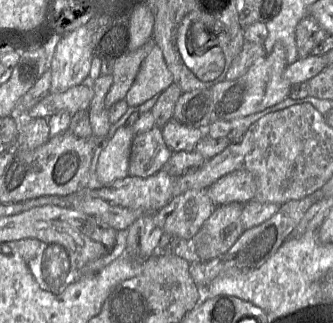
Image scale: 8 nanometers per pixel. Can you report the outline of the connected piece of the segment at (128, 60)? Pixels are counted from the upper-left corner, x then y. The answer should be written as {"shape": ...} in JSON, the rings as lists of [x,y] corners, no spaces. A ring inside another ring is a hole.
{"shape":[[[151,37],[142,47],[133,52],[125,53],[114,60],[111,73],[113,83],[104,99],[106,109],[118,101],[125,100],[142,62],[155,45],[155,41]]]}

